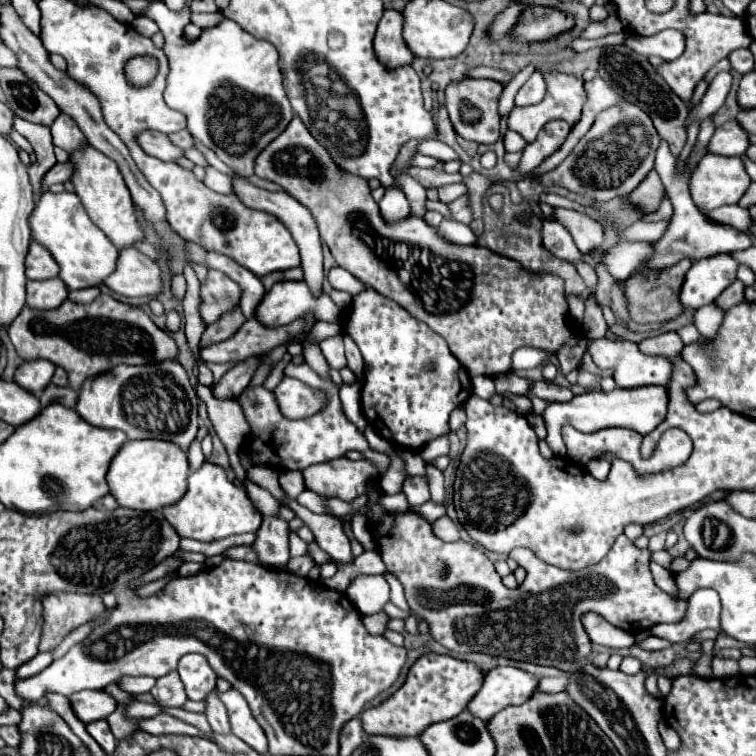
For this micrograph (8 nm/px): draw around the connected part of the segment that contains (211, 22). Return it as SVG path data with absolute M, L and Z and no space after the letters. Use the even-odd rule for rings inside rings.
M192 12L190 22L192 22L192 24L196 24L196 26L200 26L200 28L204 30L204 28L216 26L222 18L224 18L224 16L222 16L220 12L214 12L214 14L196 14L196 12Z

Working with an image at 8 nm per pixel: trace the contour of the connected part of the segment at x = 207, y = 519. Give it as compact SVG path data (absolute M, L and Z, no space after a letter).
M204 462L200 470L192 472L188 478L188 492L180 502L162 508L164 518L172 524L180 538L192 538L200 542L222 540L232 534L256 532L260 528L260 512L252 506L246 492L232 482L228 482L224 468Z

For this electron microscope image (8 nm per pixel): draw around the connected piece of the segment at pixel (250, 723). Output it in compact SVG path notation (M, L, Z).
M230 688L226 692L218 692L218 698L224 702L224 706L228 710L230 724L232 724L232 734L236 734L238 738L242 738L256 752L268 754L266 734L260 728L260 724L256 722L256 718L252 716L246 698L238 690L234 690L234 688Z

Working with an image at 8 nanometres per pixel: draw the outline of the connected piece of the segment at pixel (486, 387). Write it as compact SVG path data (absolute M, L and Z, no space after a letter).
M474 376L472 378L472 392L484 400L490 400L494 396L494 380L484 378L484 376Z

